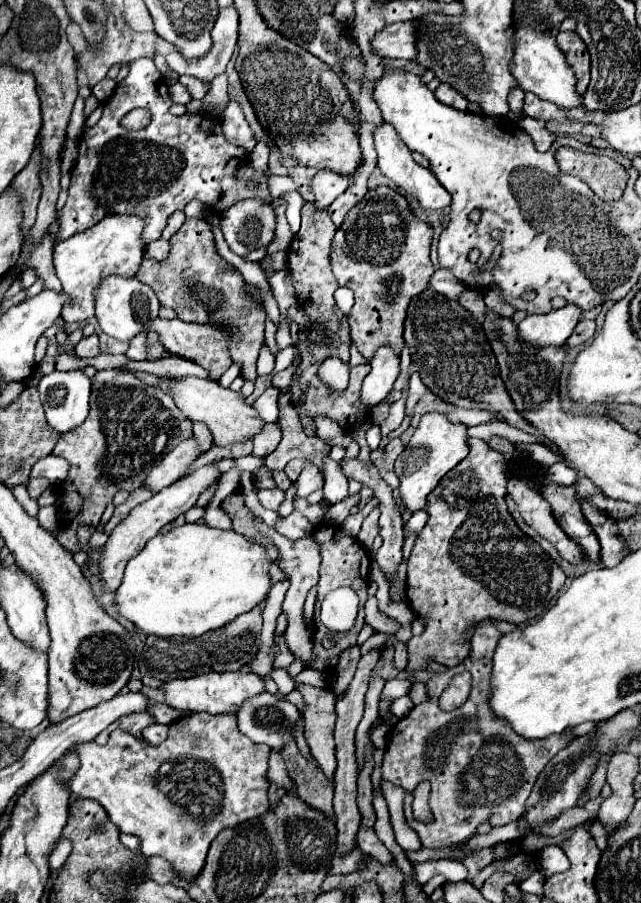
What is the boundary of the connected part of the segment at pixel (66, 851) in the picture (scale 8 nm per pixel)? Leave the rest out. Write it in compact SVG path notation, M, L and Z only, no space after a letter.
M60 839L49 857L50 873L63 866L72 851L72 843L67 839Z

